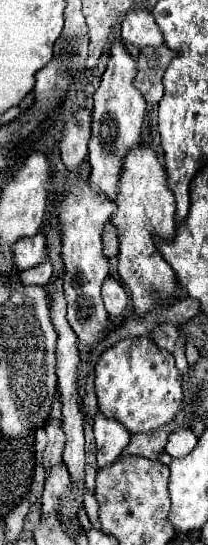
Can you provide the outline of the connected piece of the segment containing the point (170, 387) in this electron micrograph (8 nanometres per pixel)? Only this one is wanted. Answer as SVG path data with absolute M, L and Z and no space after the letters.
M149 337L123 339L109 347L95 365L95 393L99 411L119 421L129 433L153 433L171 423L183 403L181 375L167 349L157 347Z

